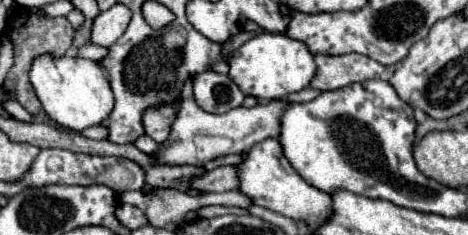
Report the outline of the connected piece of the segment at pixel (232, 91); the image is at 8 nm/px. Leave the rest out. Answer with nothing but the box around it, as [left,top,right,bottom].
[193,70,245,114]

